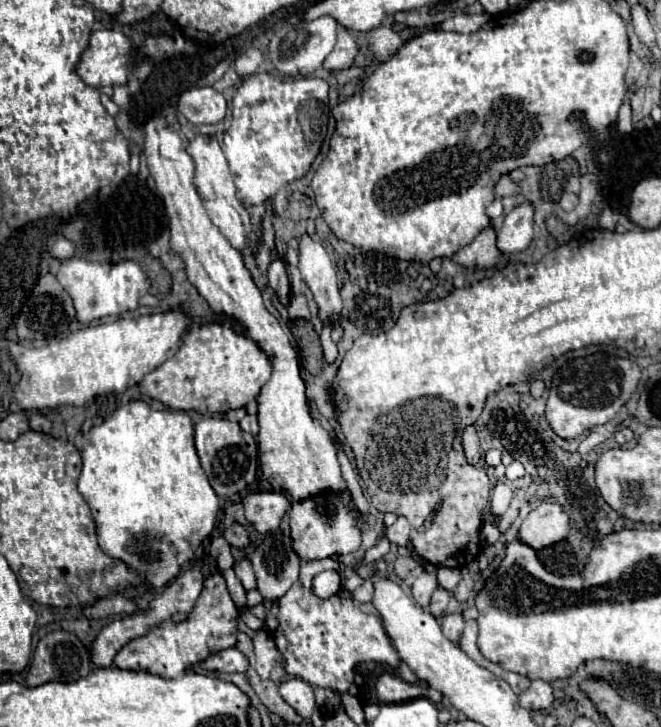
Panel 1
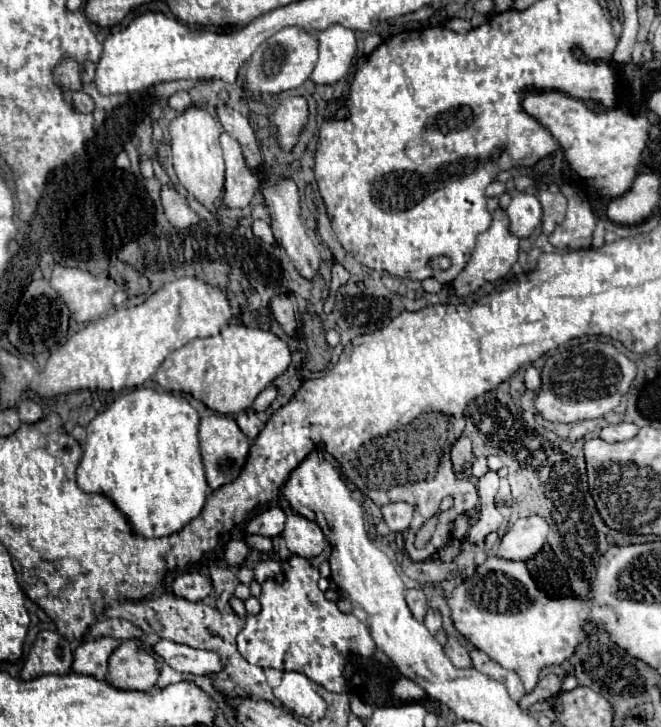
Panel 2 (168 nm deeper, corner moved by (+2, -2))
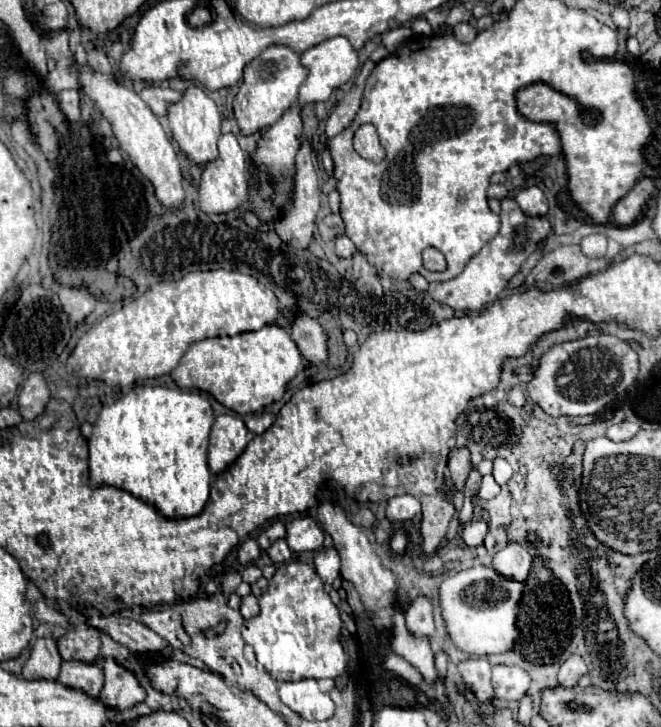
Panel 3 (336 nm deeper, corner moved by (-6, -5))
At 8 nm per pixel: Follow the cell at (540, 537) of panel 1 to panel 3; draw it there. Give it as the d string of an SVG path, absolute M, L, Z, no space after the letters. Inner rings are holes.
M508 542L506 548L502 548L494 560L492 566L496 572L516 578L516 580L526 580L528 572L532 568L532 554L528 552L528 546L522 542Z

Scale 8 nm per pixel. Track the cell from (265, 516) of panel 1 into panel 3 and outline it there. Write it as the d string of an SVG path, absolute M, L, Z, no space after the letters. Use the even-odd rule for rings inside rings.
M276 520L276 522L272 522L272 524L258 536L258 544L260 544L262 550L266 550L272 542L276 542L276 540L280 540L280 538L284 538L284 536L286 536L286 526L284 526L284 522Z

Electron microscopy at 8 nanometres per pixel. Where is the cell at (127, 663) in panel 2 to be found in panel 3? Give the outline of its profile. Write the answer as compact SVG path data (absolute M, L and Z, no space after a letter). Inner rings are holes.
M114 658L104 660L104 690L100 692L100 698L112 708L128 710L138 702L144 702L146 690L140 686L138 678L120 666Z

